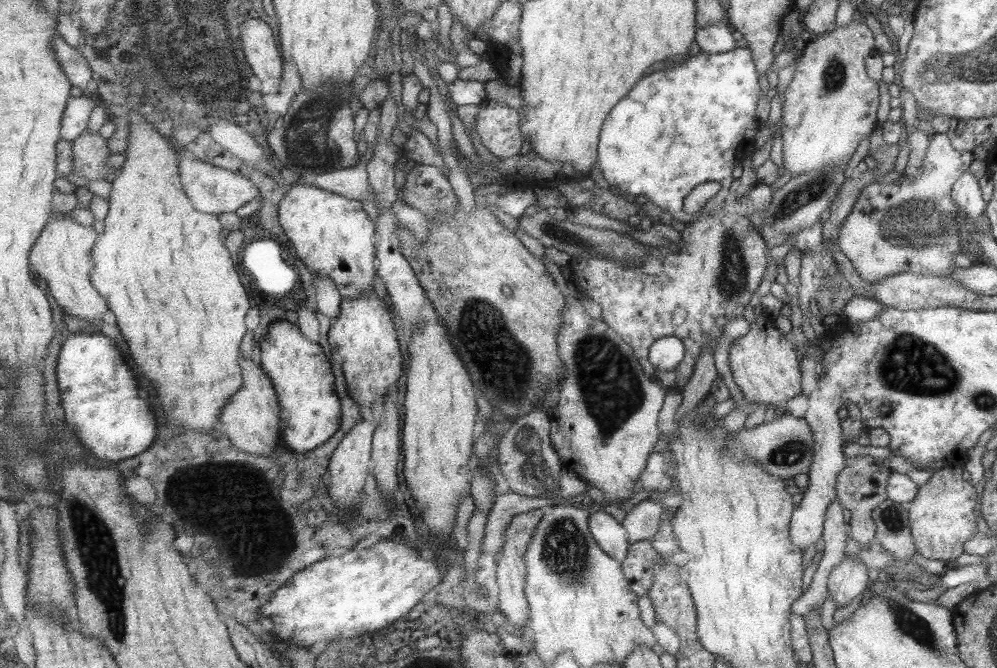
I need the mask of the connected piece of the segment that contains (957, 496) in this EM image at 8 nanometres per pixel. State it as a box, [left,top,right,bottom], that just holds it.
[907,466,979,565]

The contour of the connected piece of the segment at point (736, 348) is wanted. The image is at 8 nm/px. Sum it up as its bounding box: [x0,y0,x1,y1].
[728,318,802,412]

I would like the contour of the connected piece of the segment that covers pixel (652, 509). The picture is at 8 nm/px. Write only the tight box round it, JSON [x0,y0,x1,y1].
[622,495,666,543]

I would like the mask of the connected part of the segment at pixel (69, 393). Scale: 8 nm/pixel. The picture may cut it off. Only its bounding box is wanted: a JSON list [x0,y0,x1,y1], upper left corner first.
[56,332,159,462]

